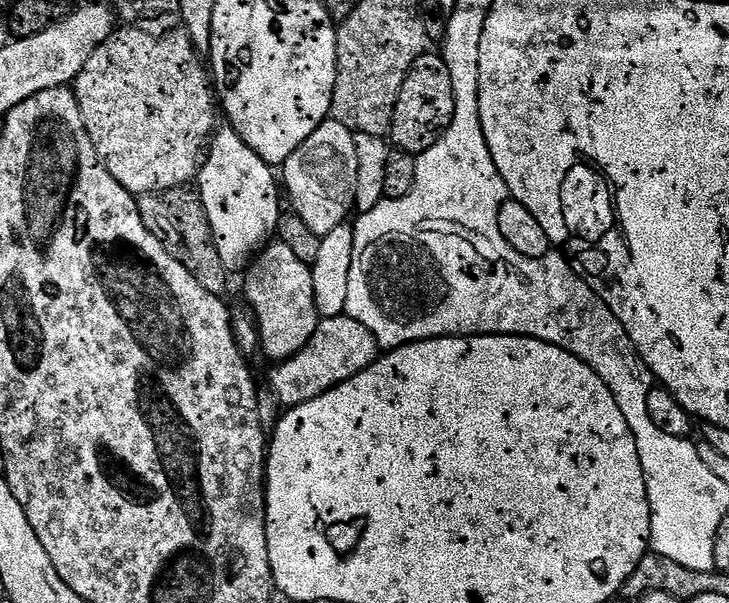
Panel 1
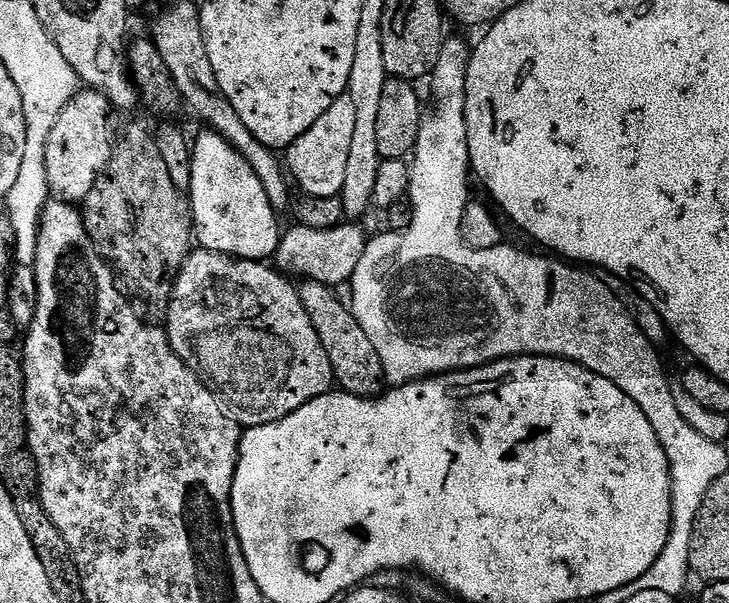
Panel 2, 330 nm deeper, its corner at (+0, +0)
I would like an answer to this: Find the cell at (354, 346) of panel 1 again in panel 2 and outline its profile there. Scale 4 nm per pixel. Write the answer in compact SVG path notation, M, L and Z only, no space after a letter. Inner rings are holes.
M196 250L175 273L175 280L176 289L173 290L172 301L168 304L168 324L166 323L168 341L172 343L172 349L183 360L191 361L195 371L210 381L211 387L218 393L219 399L230 413L231 419L235 420L237 424L245 429L250 429L266 426L270 422L278 422L290 414L294 414L294 410L306 406L306 402L333 391L336 375L330 364L330 358L322 346L322 338L318 338L318 330L314 328L314 322L310 320L310 314L306 312L306 306L302 306L297 285L295 283L292 285L293 281L287 275L281 274L275 267L264 262L238 260L235 256L224 256L220 252Z

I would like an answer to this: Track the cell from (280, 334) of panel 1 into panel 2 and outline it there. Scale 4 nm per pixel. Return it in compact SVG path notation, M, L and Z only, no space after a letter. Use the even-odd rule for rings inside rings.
M345 222L330 230L310 230L292 226L289 232L287 229L281 235L280 245L274 257L275 267L281 273L291 274L293 277L300 276L301 281L320 282L327 288L335 289L336 284L347 285L354 270L358 270L358 262L362 262L362 254L369 242L369 237L364 236L360 226L356 222Z

